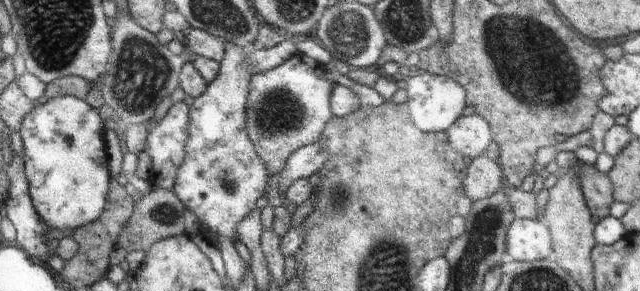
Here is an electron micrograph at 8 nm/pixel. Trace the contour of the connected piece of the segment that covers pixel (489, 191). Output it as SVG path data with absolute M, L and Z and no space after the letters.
M486 152L472 159L465 170L465 195L474 201L490 199L495 192L502 189L502 172L497 162L492 162Z

